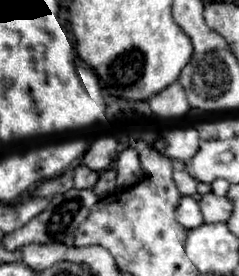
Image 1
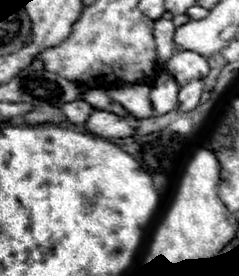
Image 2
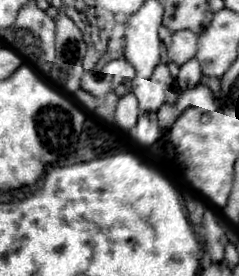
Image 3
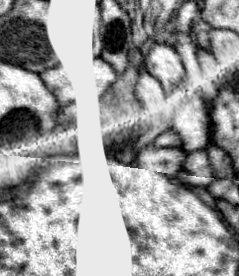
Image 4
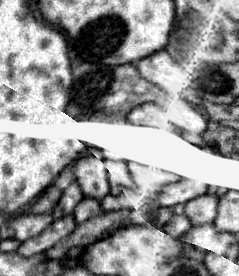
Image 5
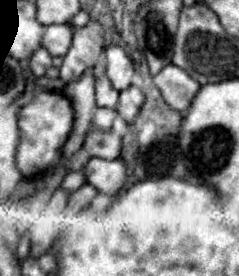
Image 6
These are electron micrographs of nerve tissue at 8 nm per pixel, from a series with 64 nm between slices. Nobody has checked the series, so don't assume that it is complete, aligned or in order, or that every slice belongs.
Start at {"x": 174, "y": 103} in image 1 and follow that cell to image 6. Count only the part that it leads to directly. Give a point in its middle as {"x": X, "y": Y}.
{"x": 176, "y": 87}

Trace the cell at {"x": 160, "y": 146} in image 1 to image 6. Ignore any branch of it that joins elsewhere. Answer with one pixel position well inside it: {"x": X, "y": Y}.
{"x": 120, "y": 67}

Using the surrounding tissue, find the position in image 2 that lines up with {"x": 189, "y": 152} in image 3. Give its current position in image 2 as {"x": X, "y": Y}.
{"x": 115, "y": 58}

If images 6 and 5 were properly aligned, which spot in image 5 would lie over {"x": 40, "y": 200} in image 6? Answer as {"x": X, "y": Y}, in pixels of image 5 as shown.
{"x": 62, "y": 247}

